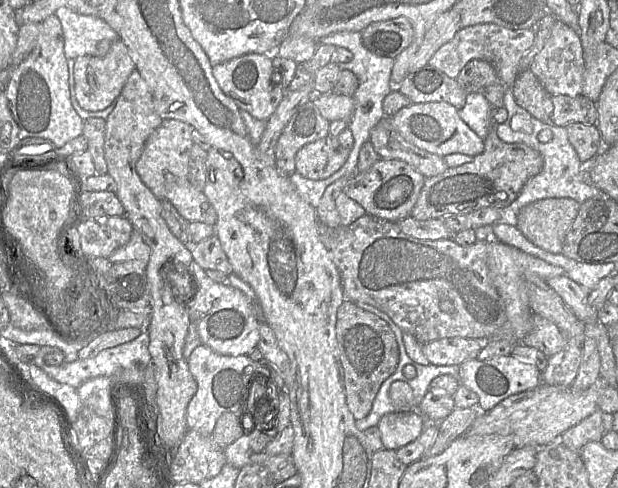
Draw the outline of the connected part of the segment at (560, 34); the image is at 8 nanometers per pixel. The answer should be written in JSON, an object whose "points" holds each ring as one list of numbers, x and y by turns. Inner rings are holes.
{"points":[[557,19,543,49,534,57,530,65,530,70,551,96,578,96,582,94,584,51,578,33]]}

